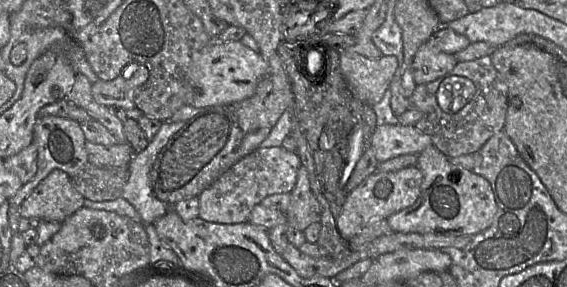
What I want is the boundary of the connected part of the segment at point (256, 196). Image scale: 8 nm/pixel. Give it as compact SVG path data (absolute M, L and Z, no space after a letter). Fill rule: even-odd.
M282 146L257 148L235 163L198 196L199 217L220 224L249 222L253 207L267 196L292 192L300 166L297 153L287 151Z

